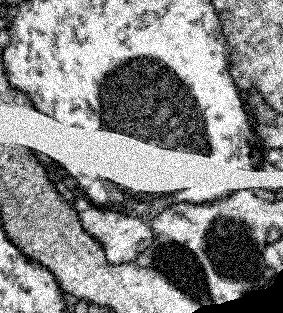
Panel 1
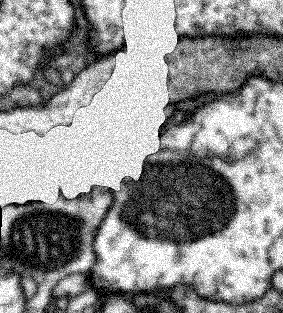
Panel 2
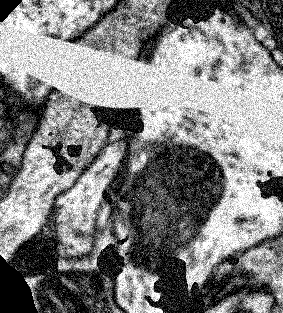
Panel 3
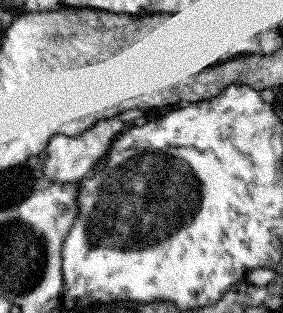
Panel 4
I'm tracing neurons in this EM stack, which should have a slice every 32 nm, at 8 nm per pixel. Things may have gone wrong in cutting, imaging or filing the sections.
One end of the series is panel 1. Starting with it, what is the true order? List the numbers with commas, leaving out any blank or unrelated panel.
1, 4, 2, 3

